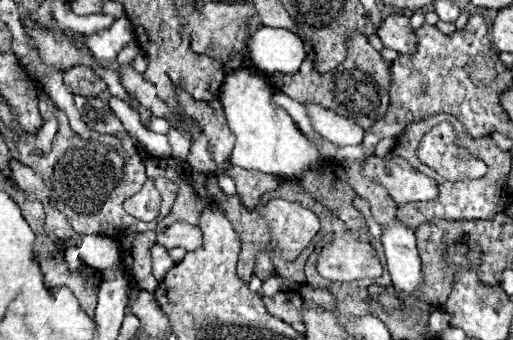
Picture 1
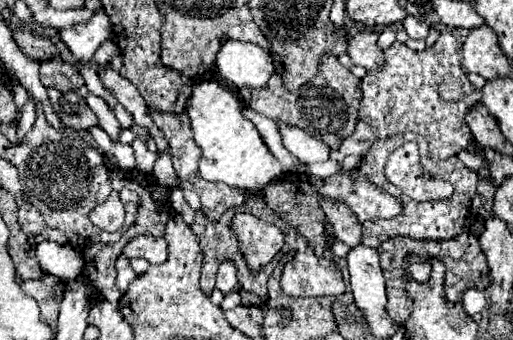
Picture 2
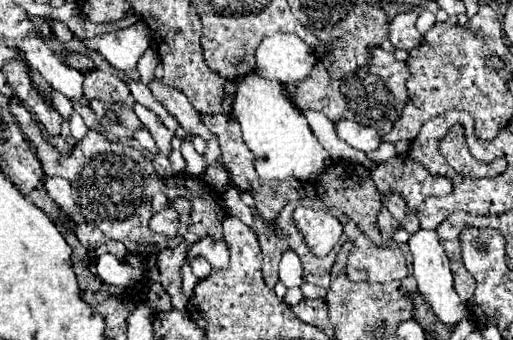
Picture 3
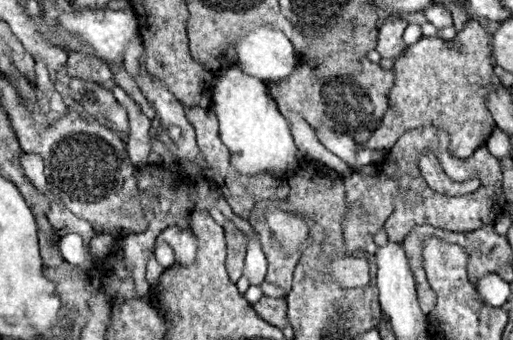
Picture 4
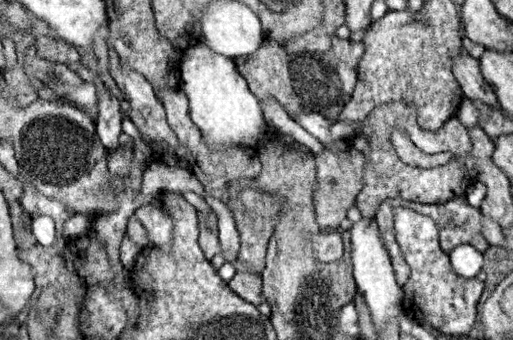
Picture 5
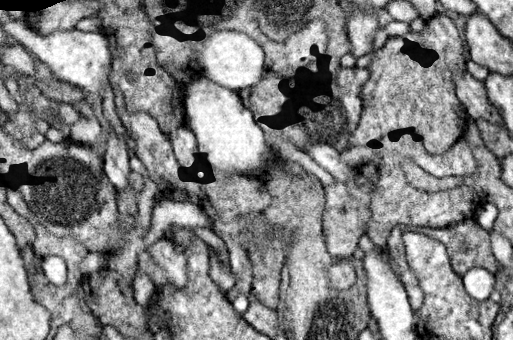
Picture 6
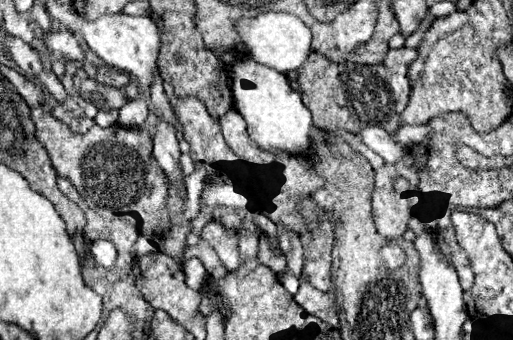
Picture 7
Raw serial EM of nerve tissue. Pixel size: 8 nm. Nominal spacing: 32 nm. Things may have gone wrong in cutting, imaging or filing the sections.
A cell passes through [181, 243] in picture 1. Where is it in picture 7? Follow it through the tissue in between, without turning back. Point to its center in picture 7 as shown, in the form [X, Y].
[225, 242]

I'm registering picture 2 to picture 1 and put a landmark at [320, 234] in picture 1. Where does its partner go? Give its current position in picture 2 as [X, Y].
[284, 249]

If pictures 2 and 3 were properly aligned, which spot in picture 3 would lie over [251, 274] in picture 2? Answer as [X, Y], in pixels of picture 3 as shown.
[313, 266]

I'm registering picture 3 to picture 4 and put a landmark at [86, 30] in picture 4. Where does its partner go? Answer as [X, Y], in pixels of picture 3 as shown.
[100, 49]

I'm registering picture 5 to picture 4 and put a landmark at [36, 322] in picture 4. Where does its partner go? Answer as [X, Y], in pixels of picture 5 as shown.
[11, 306]

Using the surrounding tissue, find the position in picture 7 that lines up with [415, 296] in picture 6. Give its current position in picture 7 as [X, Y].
[466, 276]

